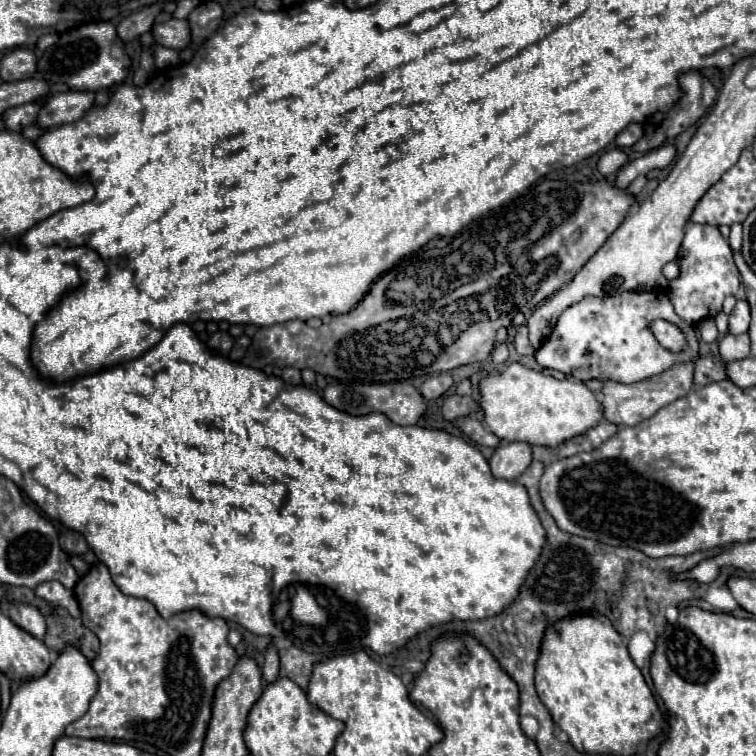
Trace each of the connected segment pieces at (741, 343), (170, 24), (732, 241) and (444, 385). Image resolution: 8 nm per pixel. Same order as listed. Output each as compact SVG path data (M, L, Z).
M724 335L720 341L720 357L722 361L734 361L750 357L750 337L742 335Z
M170 19L166 23L158 23L152 29L154 41L164 47L172 47L176 51L186 49L192 43L190 23L186 19Z
M735 223L730 227L729 245L732 251L737 252L742 248L743 228L740 223Z
M438 373L438 375L428 377L428 379L422 383L420 393L422 393L426 399L438 399L438 397L442 397L450 387L452 387L452 377L450 377L448 373Z

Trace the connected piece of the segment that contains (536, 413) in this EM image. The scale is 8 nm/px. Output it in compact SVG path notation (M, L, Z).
M512 363L500 375L480 381L480 405L488 429L504 441L526 441L530 445L560 447L604 421L602 405L596 395L580 381L556 379Z

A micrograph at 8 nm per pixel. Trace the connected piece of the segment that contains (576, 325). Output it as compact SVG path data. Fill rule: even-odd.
M622 291L606 297L586 297L582 301L568 307L558 325L554 325L550 337L536 351L536 361L542 367L560 371L564 375L576 377L580 381L598 379L598 381L618 381L624 385L638 383L650 379L658 373L664 373L672 365L696 361L700 351L698 335L692 325L688 325L682 317L676 315L670 297L666 291ZM656 319L666 319L678 325L688 339L688 349L680 353L666 351L660 343L656 343L650 323Z

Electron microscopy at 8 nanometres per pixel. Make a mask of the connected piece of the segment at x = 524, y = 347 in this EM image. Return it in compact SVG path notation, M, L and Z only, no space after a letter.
M520 325L518 331L516 331L514 347L516 347L516 351L518 351L520 355L534 355L534 347L532 347L530 341L528 341L528 329L526 329L524 325Z

